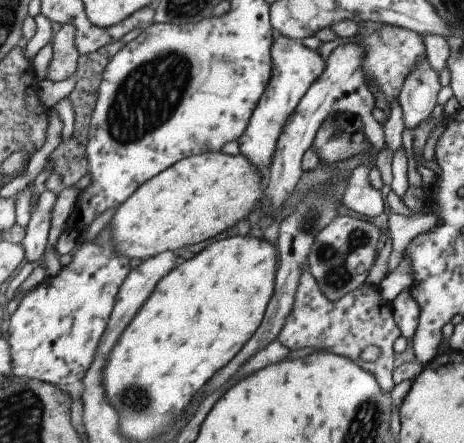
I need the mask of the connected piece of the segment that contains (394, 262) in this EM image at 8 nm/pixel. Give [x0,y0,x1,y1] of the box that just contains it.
[386,212,441,273]

